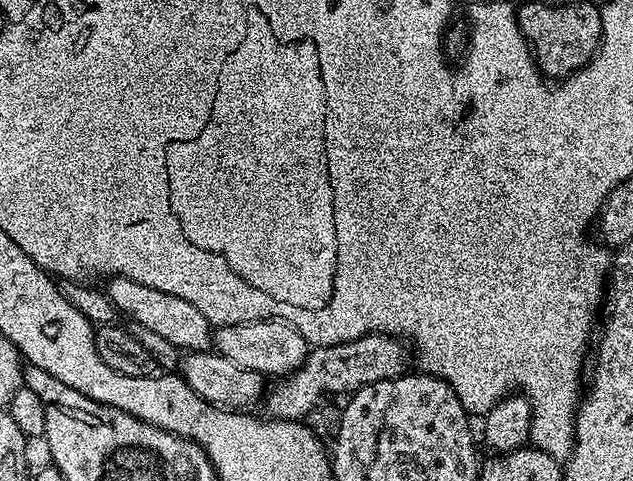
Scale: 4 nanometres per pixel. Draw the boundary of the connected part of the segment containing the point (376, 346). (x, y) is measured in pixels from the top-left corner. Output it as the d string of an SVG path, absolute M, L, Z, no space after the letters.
M364 335L343 345L314 347L298 371L282 378L278 382L281 384L264 396L264 414L271 419L304 420L304 415L308 411L316 412L326 397L348 397L363 385L399 377L406 374L408 363L411 363L410 348L400 338L391 335Z

